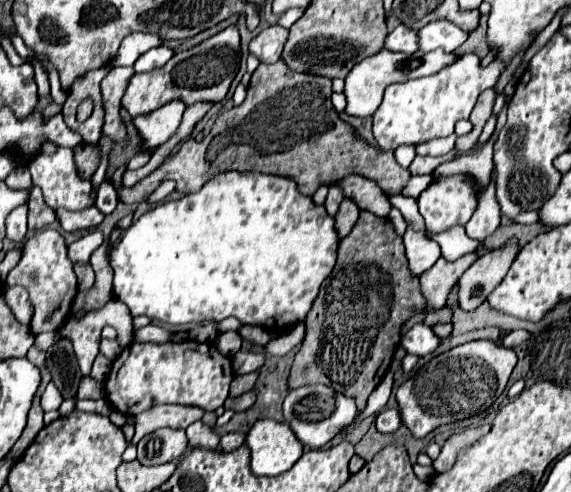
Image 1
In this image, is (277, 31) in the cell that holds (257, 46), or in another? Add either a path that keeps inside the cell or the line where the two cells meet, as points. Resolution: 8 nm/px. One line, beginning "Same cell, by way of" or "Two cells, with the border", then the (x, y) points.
Same cell, by way of (265, 35)

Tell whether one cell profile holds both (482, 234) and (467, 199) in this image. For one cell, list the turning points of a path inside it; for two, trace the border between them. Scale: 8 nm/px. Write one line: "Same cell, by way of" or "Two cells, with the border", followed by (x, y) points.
Two cells, with the border (464, 227), (470, 221), (470, 218), (472, 218), (472, 216), (476, 213), (481, 196), (480, 191)

